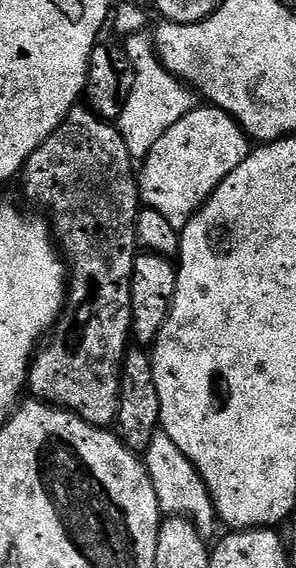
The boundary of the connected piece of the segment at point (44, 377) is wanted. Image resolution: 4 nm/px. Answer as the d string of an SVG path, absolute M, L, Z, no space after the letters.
M77 106L70 110L62 126L58 126L58 130L54 130L54 134L30 154L22 169L23 176L25 198L48 211L46 216L54 239L70 265L64 311L56 321L47 341L49 344L43 345L44 353L42 348L30 369L31 395L46 404L65 408L94 426L111 429L118 414L124 357L128 354L132 336L130 286L138 255L136 219L142 207L137 169L115 123L103 120L87 106Z

